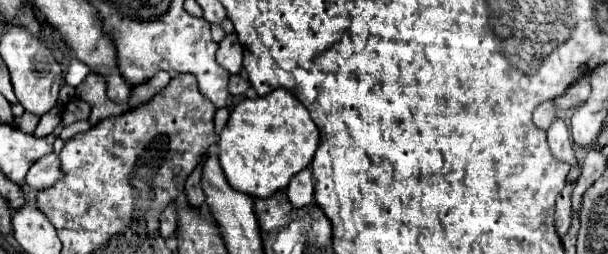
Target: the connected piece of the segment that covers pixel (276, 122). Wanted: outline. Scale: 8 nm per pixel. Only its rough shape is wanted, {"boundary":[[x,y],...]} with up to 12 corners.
{"boundary":[[289,90],[243,100],[219,136],[227,182],[271,196],[319,130]]}

